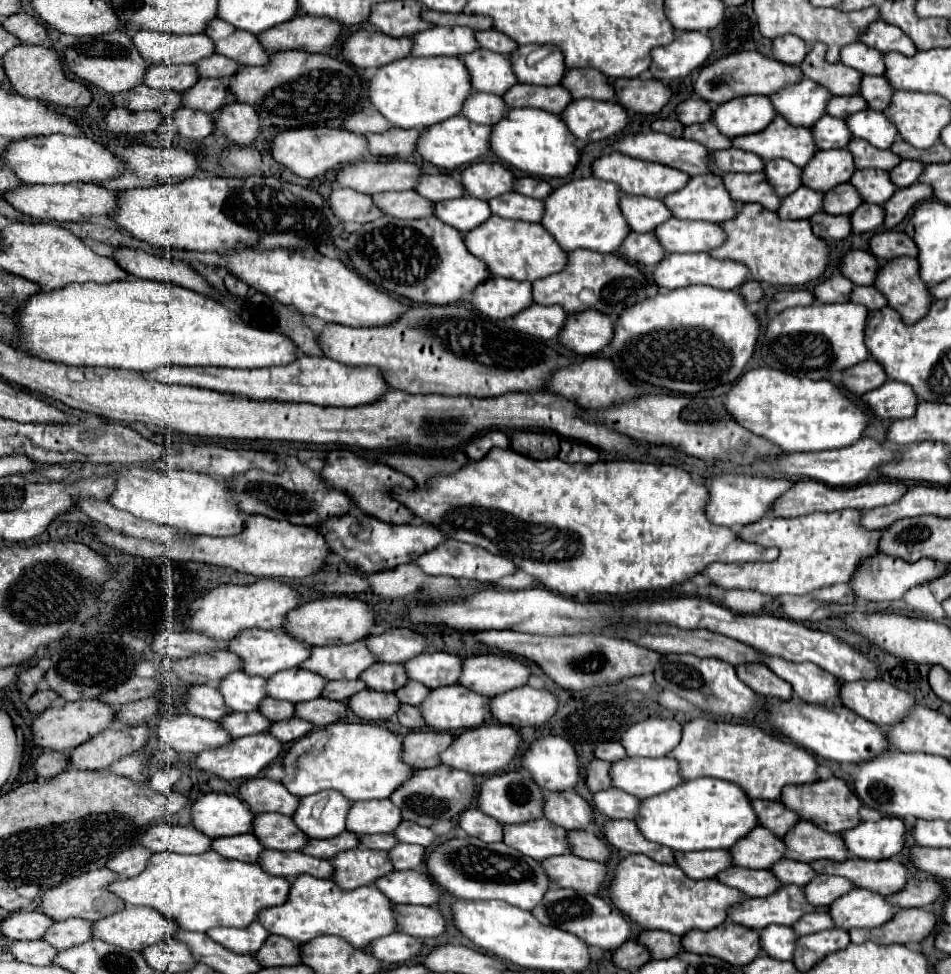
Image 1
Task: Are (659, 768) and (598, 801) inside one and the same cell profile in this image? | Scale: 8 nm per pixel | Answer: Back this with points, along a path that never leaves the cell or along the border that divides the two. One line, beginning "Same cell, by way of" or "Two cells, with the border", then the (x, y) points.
Two cells, with the border (612, 786), (617, 789), (622, 789), (627, 793), (631, 793), (631, 795), (641, 798), (642, 800)

